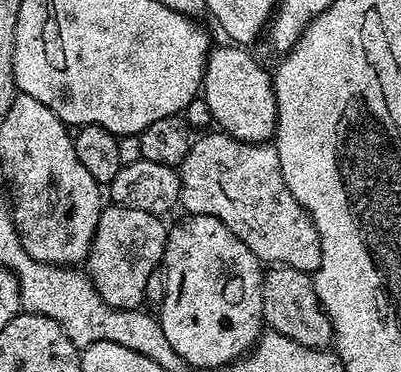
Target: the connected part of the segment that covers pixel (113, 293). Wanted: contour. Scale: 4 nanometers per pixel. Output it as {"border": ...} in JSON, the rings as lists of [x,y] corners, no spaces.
{"border":[[[116,203],[103,207],[98,213],[98,225],[94,231],[94,237],[90,243],[90,255],[84,261],[85,271],[94,283],[94,288],[104,298],[109,308],[142,308],[146,294],[145,287],[147,279],[152,270],[163,263],[166,255],[166,233],[167,225],[162,225],[159,217],[148,214],[144,210],[125,208]]]}

